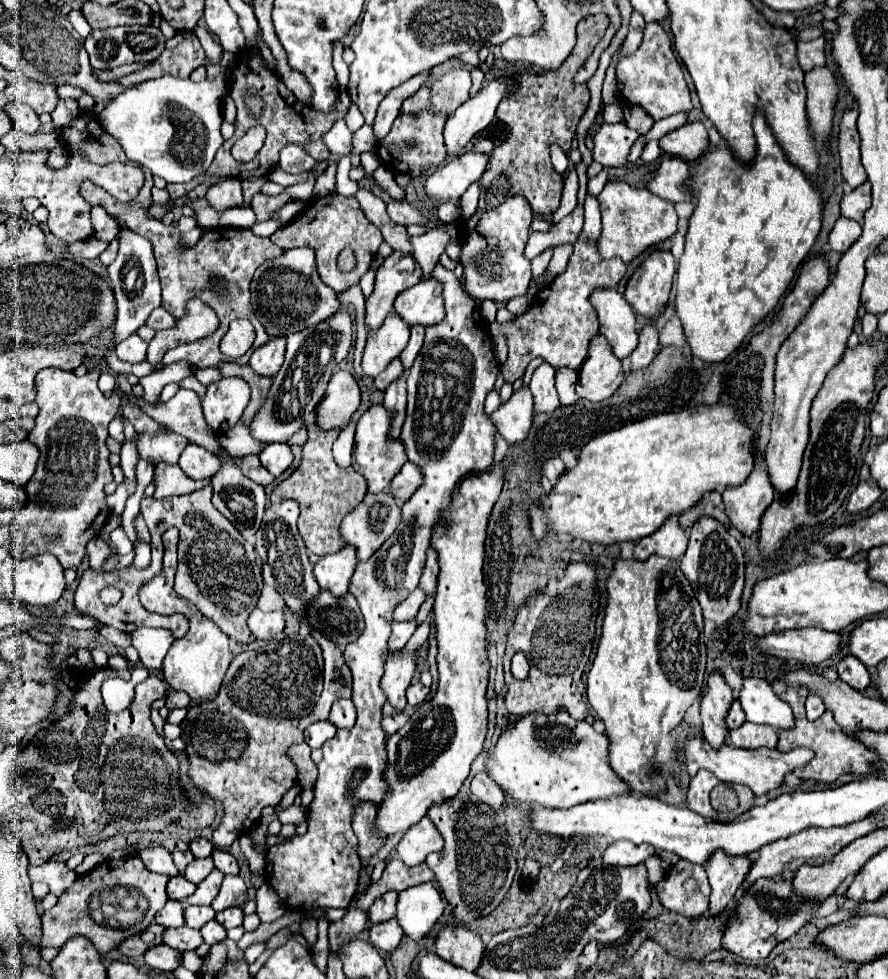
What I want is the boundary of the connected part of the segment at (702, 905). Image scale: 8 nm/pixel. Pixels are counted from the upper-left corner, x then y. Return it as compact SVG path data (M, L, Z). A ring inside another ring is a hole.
M680 860L658 882L660 904L686 918L698 918L700 914L704 914L708 910L708 896L710 896L710 888L702 880L704 880L702 866ZM690 878L696 882L696 888L692 894L688 894L684 890L684 882Z

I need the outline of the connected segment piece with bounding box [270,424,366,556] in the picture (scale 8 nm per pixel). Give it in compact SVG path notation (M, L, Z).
M316 424L308 426L308 442L304 444L304 456L300 466L278 484L272 492L272 502L280 502L286 498L294 498L300 506L298 532L306 544L306 548L318 556L326 556L330 552L338 552L344 544L338 536L340 522L346 514L350 514L366 496L366 480L358 476L352 468L340 468L332 458L332 442L336 440L340 430L318 430Z

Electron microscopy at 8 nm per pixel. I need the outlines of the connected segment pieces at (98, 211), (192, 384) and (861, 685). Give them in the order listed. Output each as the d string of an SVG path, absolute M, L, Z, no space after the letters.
M102 206L92 208L92 226L94 226L94 238L102 242L112 242L118 234L118 224L108 216L108 212Z
M186 376L184 380L180 380L180 382L178 382L178 386L180 386L180 388L186 388L186 390L194 390L200 398L202 398L202 396L204 396L204 392L206 392L206 388L204 388L204 386L194 378L194 376Z
M846 656L838 664L838 676L840 676L842 682L856 688L858 692L864 692L868 688L868 684L870 684L870 674L868 674L866 666L854 656Z

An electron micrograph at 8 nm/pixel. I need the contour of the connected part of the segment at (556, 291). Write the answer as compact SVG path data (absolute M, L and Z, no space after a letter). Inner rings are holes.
M586 194L584 202L584 228L582 236L574 244L574 252L568 262L568 270L560 274L552 284L538 290L534 296L532 306L516 316L510 322L492 322L490 332L492 336L502 334L508 342L508 360L502 364L502 376L504 382L514 382L524 376L524 370L530 360L542 358L546 364L550 364L554 370L560 368L572 368L580 370L590 340L600 334L598 330L598 318L596 308L590 304L590 294L598 288L606 286L608 276L608 288L616 288L620 280L626 276L626 264L618 258L602 258L598 252L598 238L600 238L600 208L598 200L592 194Z

